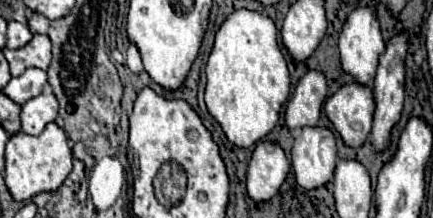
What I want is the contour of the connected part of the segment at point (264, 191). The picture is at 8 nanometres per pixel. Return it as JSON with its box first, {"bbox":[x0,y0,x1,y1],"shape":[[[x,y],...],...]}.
{"bbox":[247,142,291,202],"shape":[[[259,142],[247,166],[247,194],[253,202],[271,200],[285,182],[291,166],[279,144]]]}

